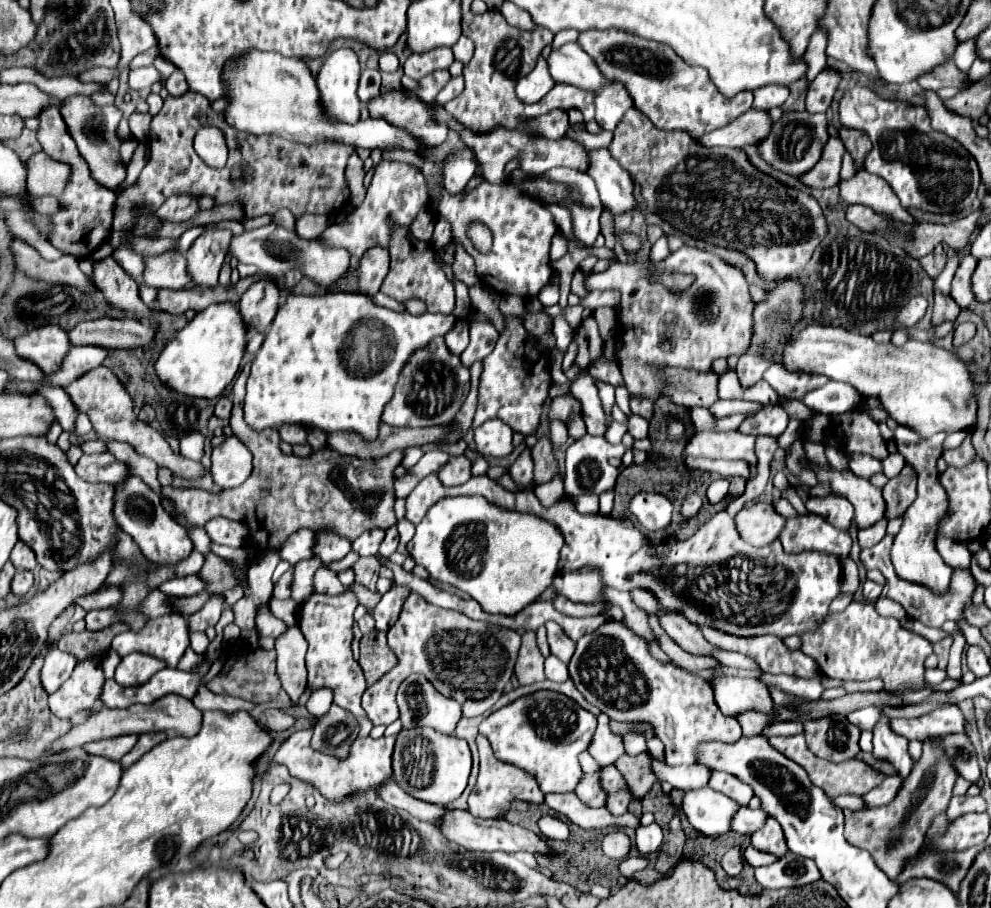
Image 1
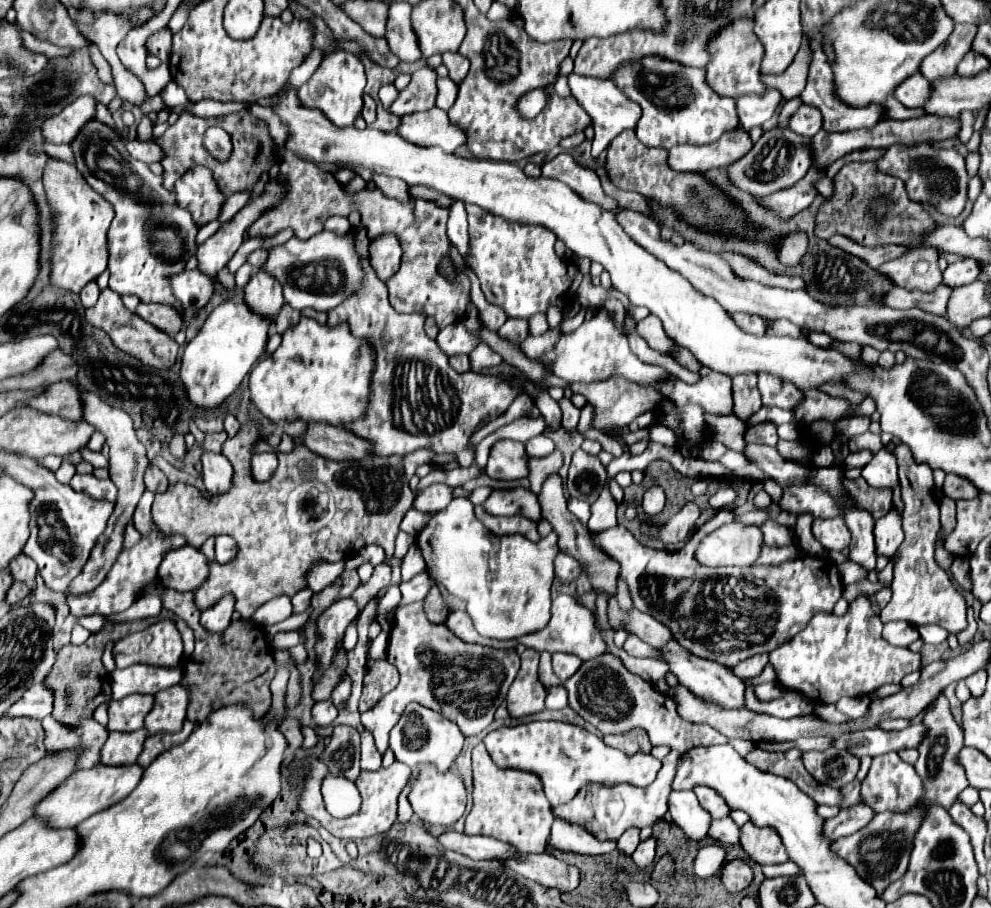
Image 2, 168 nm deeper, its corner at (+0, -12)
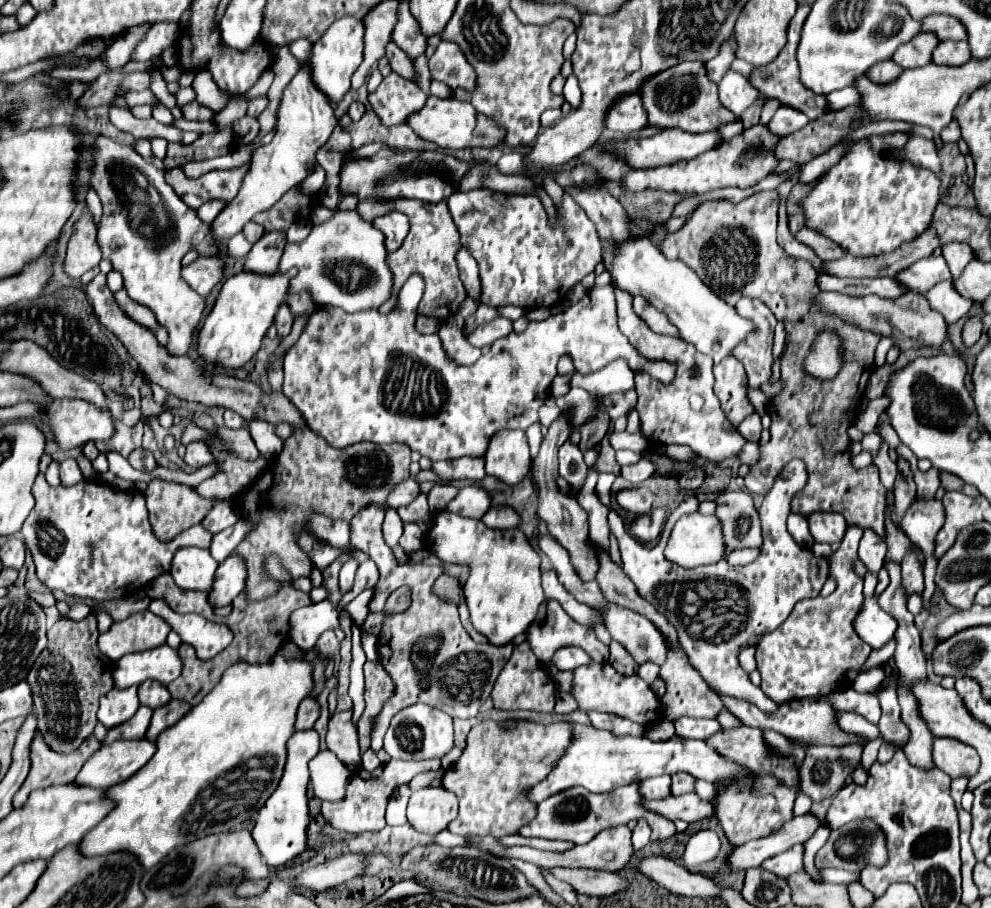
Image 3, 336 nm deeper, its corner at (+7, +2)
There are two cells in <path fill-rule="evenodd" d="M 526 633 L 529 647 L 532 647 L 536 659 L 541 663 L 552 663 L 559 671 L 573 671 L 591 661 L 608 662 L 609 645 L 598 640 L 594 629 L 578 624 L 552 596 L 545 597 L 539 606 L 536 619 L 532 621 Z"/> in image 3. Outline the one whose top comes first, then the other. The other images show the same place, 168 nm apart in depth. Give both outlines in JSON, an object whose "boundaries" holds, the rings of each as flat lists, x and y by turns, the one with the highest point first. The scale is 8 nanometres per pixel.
{"boundaries":[[[552,596,545,597,542,604,539,606,536,619,532,621,526,633,526,640,529,647,532,647,536,659,541,663,551,663,552,656,556,650,563,646,578,646,586,651,590,656,591,661,598,663,608,662,610,657,609,645,598,640,594,629,578,624,568,613,562,608,558,600]],[[563,646,556,650,551,658,551,663,559,669,559,671,573,671,581,666,591,663,590,656,582,648,578,646]]]}

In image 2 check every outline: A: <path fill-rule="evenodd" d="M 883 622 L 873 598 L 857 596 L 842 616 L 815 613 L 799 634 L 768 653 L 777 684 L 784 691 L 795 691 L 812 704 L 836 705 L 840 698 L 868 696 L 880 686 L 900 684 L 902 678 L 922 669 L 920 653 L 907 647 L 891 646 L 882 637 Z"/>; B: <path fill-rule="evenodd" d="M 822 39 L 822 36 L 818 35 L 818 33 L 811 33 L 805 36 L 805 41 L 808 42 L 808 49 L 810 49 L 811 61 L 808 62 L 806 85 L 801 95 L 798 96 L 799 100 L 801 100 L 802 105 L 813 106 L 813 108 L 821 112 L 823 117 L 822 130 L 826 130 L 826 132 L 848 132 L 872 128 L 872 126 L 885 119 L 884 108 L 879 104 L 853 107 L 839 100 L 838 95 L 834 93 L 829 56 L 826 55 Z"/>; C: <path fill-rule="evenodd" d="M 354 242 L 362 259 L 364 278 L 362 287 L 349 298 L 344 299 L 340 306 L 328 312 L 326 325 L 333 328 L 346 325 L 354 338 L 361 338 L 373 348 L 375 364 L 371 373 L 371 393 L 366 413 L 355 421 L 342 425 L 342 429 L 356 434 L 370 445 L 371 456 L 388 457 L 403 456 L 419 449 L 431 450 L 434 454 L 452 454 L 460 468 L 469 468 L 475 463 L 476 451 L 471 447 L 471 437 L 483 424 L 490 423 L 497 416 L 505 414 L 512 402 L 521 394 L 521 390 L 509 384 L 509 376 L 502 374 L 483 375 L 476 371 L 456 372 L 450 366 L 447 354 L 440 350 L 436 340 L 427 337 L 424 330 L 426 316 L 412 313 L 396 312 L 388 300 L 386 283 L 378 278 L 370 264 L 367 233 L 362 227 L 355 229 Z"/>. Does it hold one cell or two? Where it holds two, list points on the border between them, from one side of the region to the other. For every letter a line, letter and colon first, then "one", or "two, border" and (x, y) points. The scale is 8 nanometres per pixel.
A: one
B: one
C: one

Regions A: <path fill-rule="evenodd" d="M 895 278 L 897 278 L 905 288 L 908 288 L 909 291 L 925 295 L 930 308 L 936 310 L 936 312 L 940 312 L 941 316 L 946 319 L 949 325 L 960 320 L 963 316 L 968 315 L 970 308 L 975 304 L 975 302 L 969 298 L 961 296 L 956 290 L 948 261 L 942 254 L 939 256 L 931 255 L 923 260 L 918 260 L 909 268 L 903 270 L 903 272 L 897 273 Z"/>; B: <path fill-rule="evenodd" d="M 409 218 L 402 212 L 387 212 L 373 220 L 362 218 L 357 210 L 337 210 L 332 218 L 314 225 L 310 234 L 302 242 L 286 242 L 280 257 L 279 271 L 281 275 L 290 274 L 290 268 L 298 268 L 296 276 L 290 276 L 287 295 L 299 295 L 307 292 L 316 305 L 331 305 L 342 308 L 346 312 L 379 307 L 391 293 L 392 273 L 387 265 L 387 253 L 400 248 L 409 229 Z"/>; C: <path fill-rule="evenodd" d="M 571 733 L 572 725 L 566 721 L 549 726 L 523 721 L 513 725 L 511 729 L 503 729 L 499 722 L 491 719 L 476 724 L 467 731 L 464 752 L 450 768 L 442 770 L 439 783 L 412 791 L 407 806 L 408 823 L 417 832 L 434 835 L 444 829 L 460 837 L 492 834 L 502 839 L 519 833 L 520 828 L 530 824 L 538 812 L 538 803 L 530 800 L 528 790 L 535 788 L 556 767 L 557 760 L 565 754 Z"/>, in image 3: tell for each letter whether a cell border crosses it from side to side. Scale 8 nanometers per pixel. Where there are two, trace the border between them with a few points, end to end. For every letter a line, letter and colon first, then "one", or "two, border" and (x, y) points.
A: two, border (952, 279), (939, 281), (925, 295)
B: two, border (372, 220), (372, 224), (384, 237), (383, 243), (387, 252)
C: two, border (439, 782), (451, 790), (458, 801), (458, 811), (447, 824), (447, 828)

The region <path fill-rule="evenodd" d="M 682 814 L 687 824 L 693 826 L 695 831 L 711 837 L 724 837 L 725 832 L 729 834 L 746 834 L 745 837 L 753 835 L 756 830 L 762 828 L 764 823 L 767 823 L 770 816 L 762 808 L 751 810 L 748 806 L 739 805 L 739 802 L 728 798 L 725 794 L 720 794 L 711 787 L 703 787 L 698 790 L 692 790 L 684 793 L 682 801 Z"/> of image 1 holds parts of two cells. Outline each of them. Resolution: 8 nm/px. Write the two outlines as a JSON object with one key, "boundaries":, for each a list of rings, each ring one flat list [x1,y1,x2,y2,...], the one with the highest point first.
{"boundaries":[[[703,787,684,793,682,814,687,824,695,831,711,837,724,837,725,832,731,834,732,819,736,811,741,809,739,802,720,794,711,787]],[[742,806,736,811,731,824,731,834,746,834,745,837,753,835,756,830,767,823,770,816,762,808,751,810,748,806]]]}

